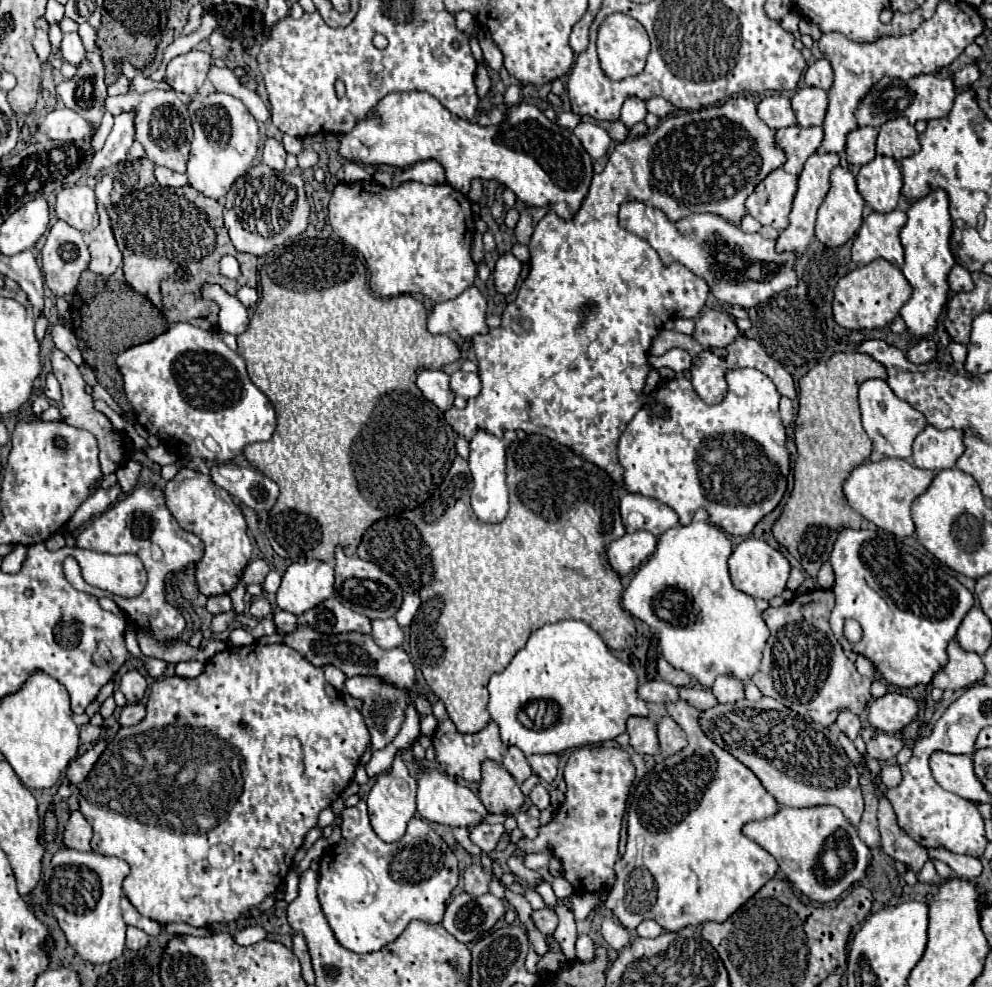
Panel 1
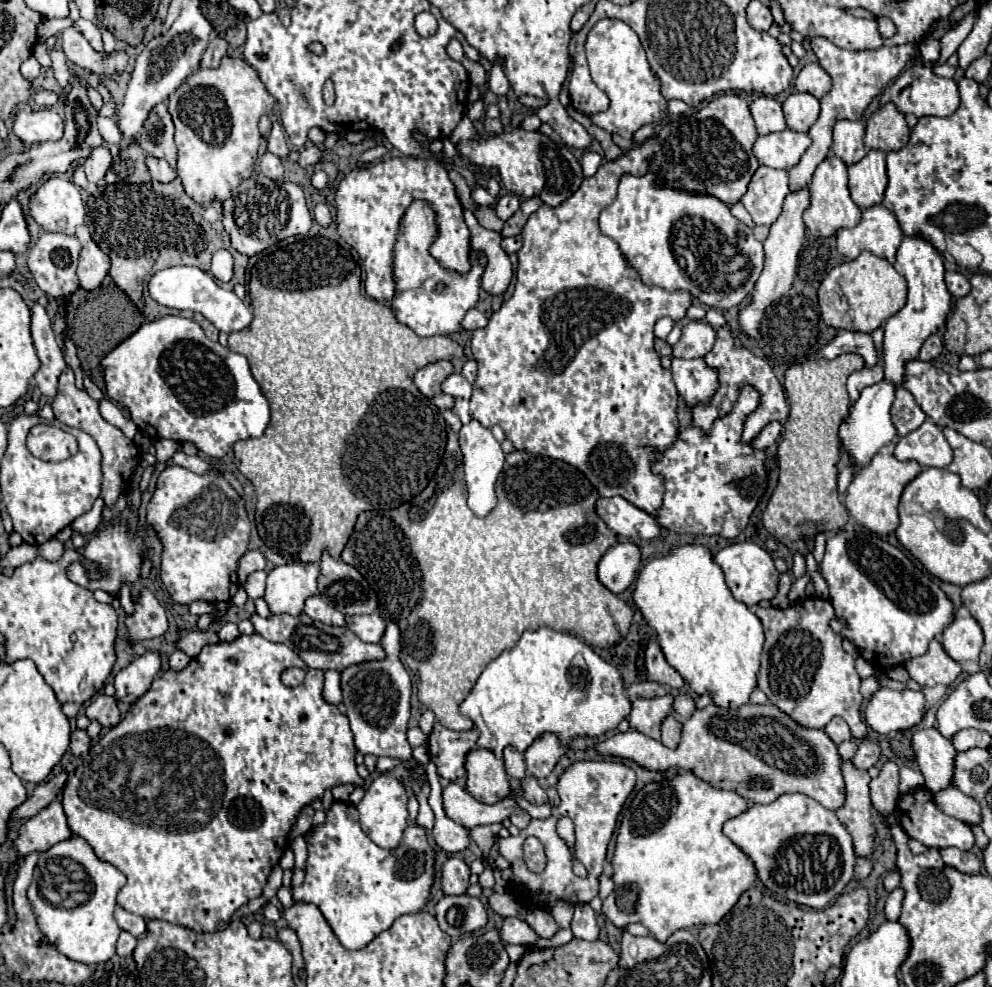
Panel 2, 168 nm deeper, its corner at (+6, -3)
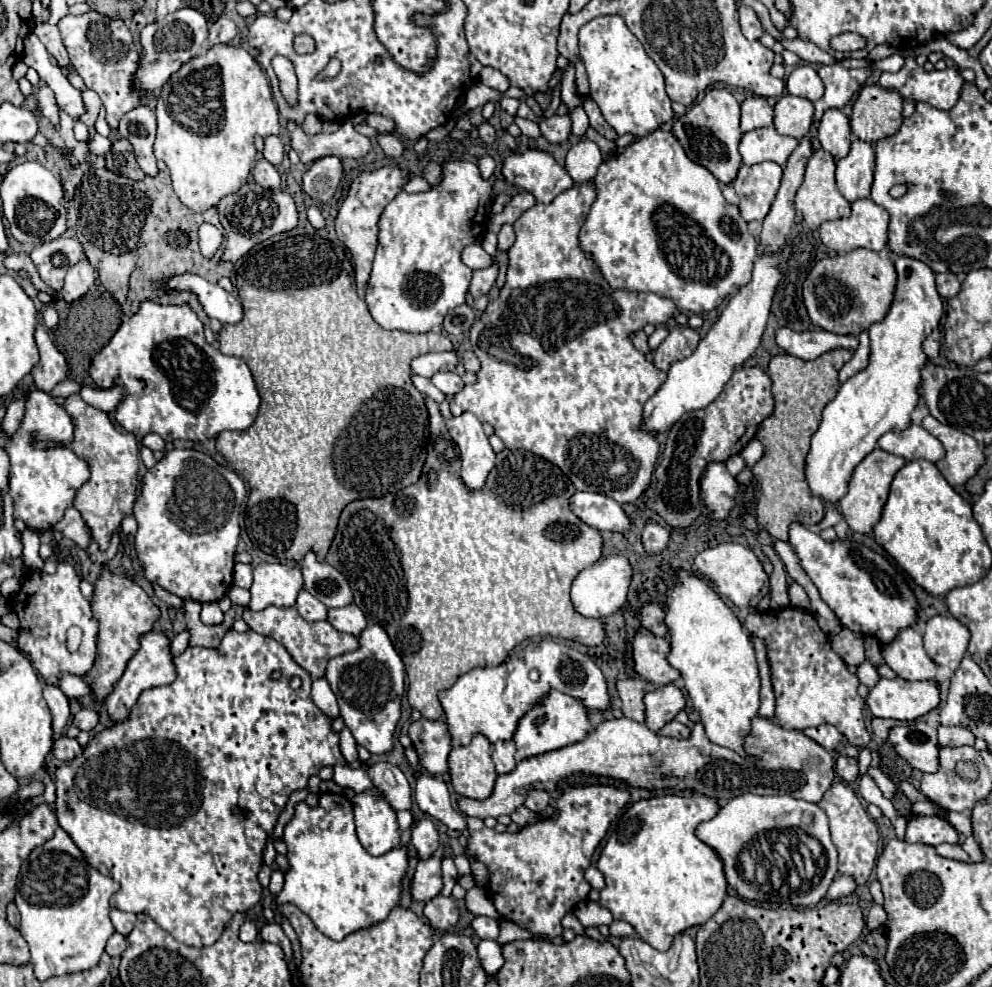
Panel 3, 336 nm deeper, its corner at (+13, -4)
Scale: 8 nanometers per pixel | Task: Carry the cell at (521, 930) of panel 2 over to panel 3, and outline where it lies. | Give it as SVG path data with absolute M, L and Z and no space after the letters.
M475 917L471 921L471 929L479 939L497 939L499 923L491 917Z

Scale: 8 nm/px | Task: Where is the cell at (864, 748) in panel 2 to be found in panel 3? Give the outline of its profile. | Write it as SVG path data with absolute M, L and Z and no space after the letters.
M839 757L835 761L835 773L841 777L841 781L845 781L847 785L851 785L857 775L859 775L859 765L855 759L849 759L849 757Z

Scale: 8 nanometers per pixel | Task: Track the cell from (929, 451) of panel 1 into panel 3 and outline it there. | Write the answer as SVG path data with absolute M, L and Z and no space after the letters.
M911 425L905 431L889 431L879 439L879 447L887 453L899 455L907 461L911 459L927 459L931 463L945 457L945 449L941 441L925 431L921 425Z

